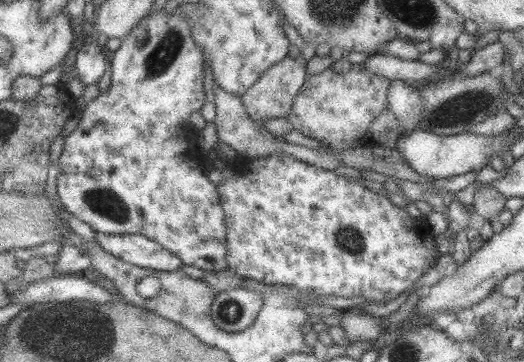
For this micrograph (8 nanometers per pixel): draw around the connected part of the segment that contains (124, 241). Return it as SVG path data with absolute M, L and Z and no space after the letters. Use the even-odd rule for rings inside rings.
M95 232L95 239L105 251L133 265L172 272L180 270L184 264L170 249L141 234Z

